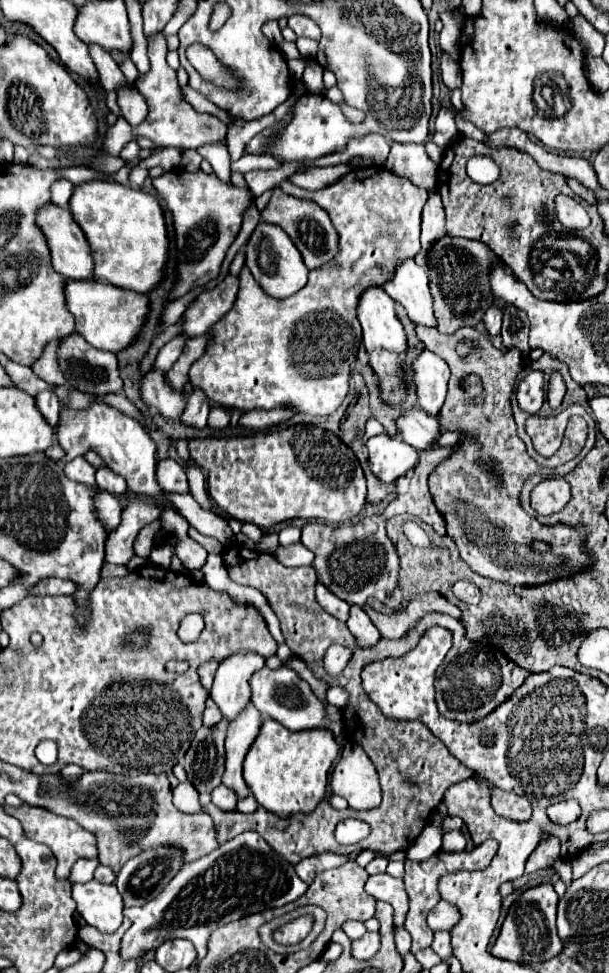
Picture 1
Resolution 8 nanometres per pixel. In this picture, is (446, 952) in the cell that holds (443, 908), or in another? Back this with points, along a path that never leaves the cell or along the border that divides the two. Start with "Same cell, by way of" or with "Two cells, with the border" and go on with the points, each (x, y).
Two cells, with the border (434, 932), (442, 930), (451, 932)

